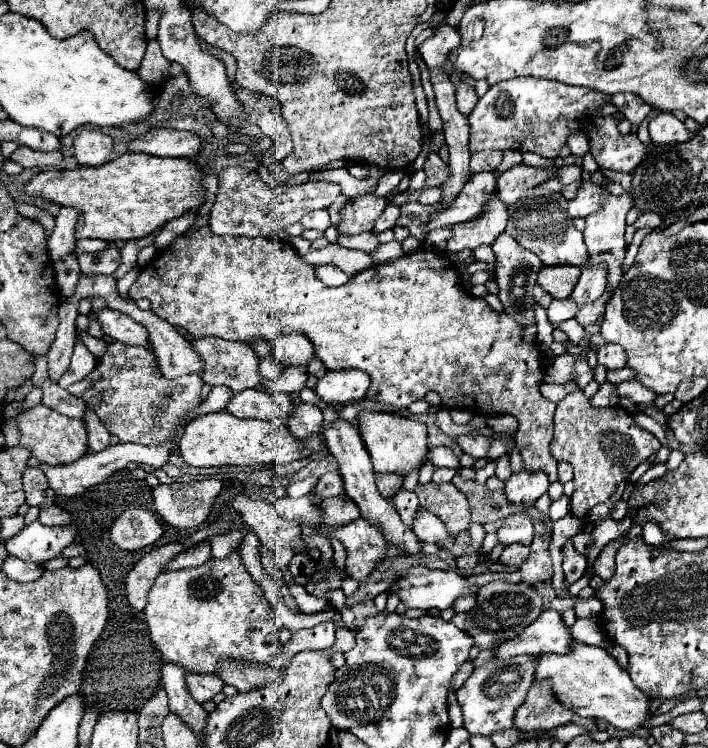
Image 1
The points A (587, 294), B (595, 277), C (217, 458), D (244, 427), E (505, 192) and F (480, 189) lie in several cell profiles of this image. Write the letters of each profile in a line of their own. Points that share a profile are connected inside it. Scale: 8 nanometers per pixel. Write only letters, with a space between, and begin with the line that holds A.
A B
C D
E
F

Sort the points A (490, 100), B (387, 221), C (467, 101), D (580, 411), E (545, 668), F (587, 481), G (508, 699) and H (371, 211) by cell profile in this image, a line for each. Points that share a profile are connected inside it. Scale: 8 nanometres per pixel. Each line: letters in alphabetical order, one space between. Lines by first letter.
A
B
C
D F
E
G
H

